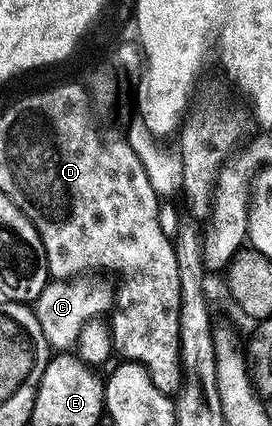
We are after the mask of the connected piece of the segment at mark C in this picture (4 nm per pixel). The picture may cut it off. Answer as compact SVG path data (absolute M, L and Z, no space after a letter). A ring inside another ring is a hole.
M79 276L51 280L47 282L44 292L40 292L38 299L32 303L32 309L40 320L44 336L55 351L73 351L77 347L83 324L91 318L105 315L105 310L115 305L116 286L104 277L106 276Z

